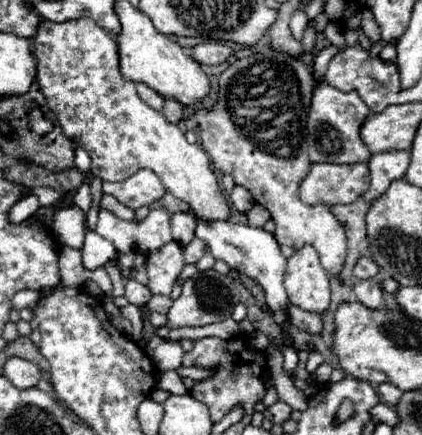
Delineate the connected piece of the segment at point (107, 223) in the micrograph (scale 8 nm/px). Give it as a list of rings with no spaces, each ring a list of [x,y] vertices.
[[[155,208],[147,214],[147,218],[137,222],[125,222],[115,218],[111,212],[101,210],[97,230],[101,236],[113,242],[113,246],[125,252],[139,252],[149,256],[159,250],[165,242],[171,242],[171,214],[163,208]]]

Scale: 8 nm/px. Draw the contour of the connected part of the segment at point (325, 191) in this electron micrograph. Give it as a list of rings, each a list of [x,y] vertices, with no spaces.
[[[315,162],[311,164],[309,174],[299,184],[299,198],[305,204],[349,204],[357,200],[369,188],[369,168],[365,162],[355,164],[327,164]]]

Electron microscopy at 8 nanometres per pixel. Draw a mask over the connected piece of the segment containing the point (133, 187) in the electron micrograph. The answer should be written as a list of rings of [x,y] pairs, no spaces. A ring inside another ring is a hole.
[[[137,170],[123,182],[103,182],[103,192],[115,196],[131,210],[149,206],[165,194],[165,186],[151,170]]]

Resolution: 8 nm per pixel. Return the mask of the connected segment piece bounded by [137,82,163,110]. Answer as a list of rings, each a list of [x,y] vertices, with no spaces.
[[[137,84],[137,92],[139,92],[139,96],[151,106],[151,108],[155,108],[155,110],[161,110],[163,108],[163,96],[161,94],[157,94],[153,88],[149,88],[147,84]]]

